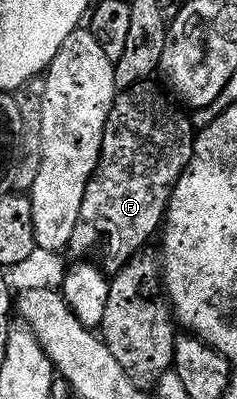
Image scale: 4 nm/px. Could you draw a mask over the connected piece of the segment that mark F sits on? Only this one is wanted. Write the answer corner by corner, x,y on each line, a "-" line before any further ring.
151,80
138,82
116,97
115,106
105,124
99,163
87,186
81,216
77,220
77,228
73,228
73,240
69,240
67,245
69,254
75,260
94,260
108,276
119,274
121,268
125,268
129,260
133,260
133,256
137,256
137,252
150,243
147,241
160,233
171,197
175,195
175,185
186,172
195,151
197,131
191,125
190,117
186,113
183,115
178,110
180,107
170,97
167,99
163,95
162,85
154,86
153,83

